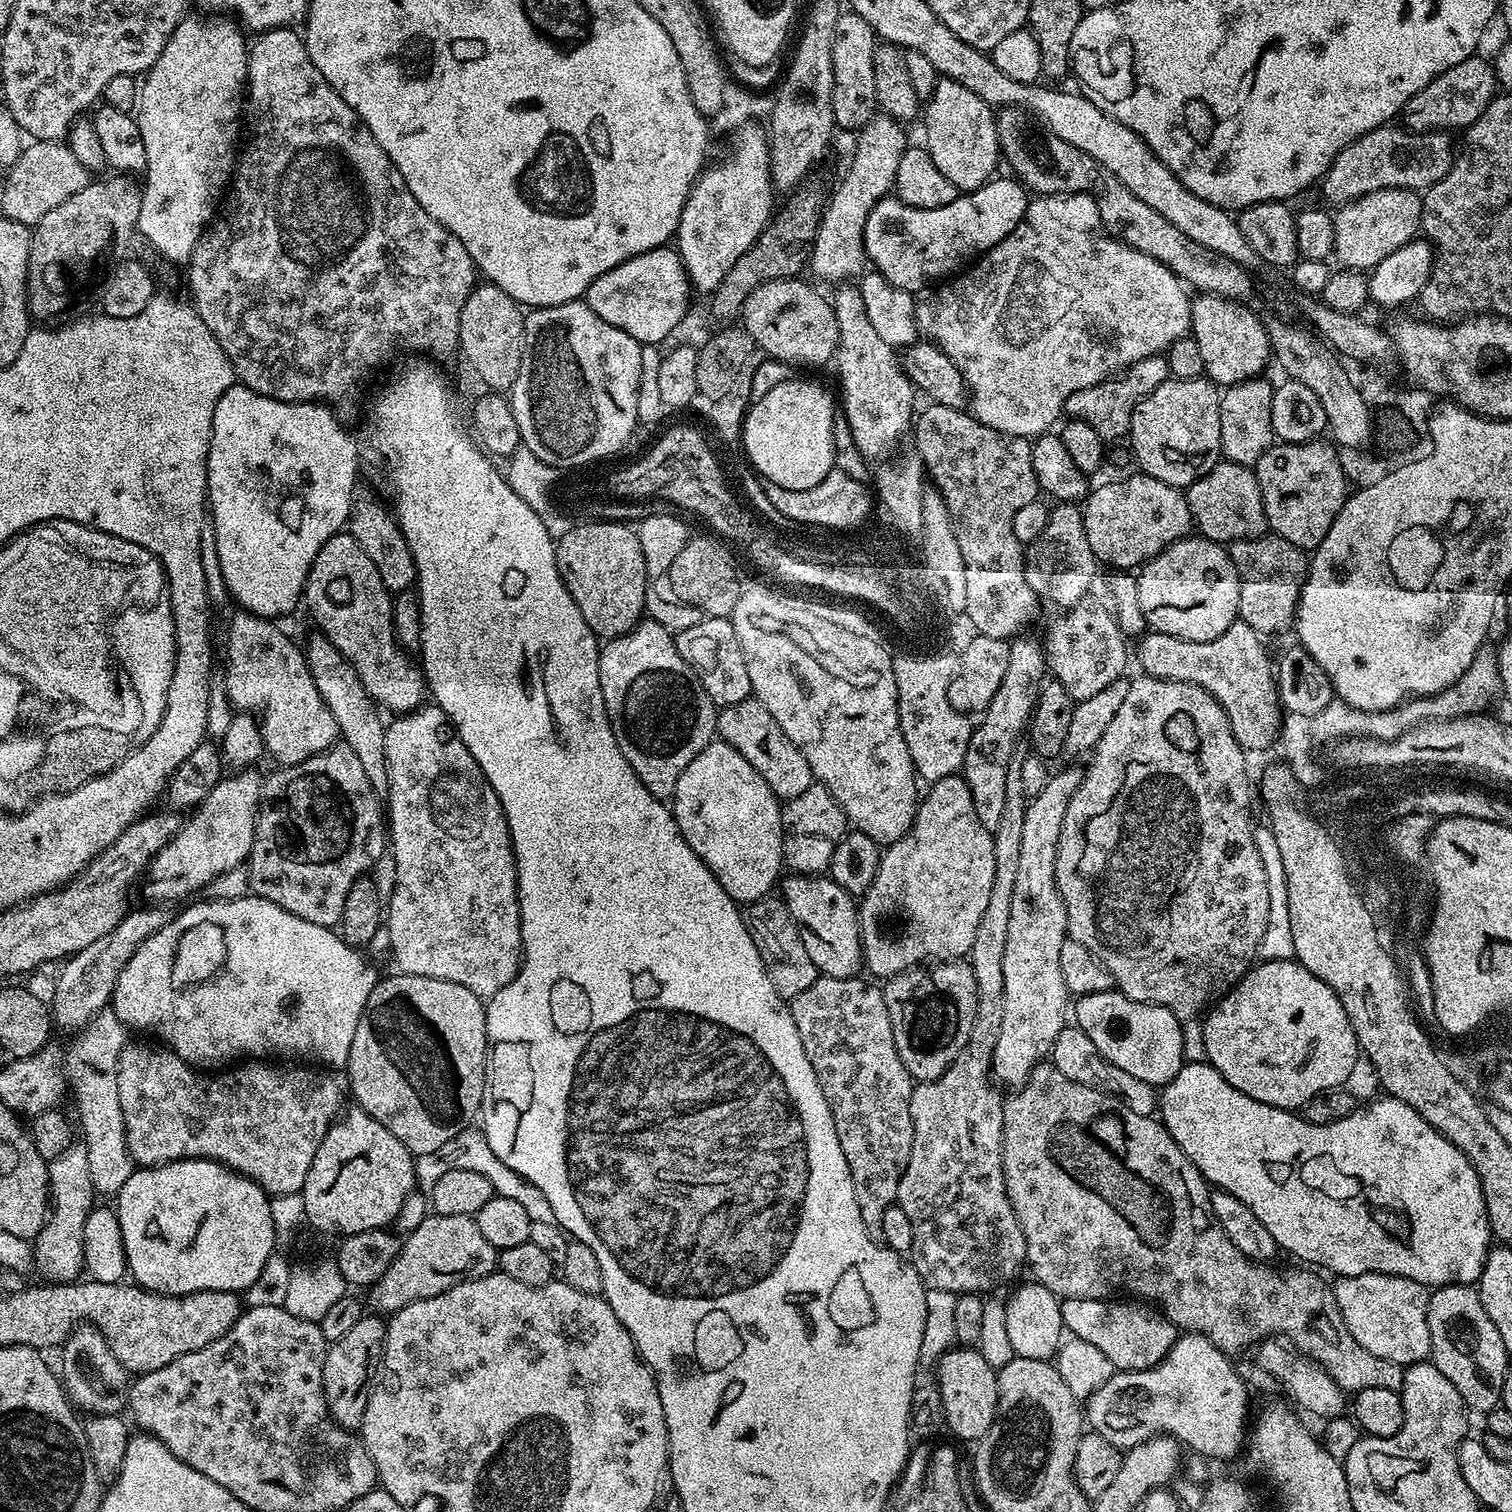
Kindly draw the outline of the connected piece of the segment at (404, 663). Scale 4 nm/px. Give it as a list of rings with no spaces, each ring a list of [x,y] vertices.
[[[341,530],[335,536],[331,536],[318,550],[316,557],[312,559],[312,565],[306,577],[306,583],[302,593],[303,599],[308,600],[308,608],[316,619],[319,631],[338,650],[342,650],[344,657],[358,670],[358,678],[362,678],[362,686],[366,686],[368,695],[376,701],[381,709],[389,708],[392,714],[412,714],[416,708],[426,700],[426,681],[421,665],[415,659],[411,660],[409,653],[401,648],[394,631],[392,622],[393,597],[385,588],[378,570],[374,570],[374,562],[366,558],[366,550],[358,546],[358,542],[347,531]]]

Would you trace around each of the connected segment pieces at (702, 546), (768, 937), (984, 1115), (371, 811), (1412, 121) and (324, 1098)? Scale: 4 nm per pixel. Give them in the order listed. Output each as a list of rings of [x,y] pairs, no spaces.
[[[693,535],[682,546],[678,558],[670,566],[666,584],[672,587],[671,595],[682,604],[689,604],[704,612],[705,617],[731,617],[734,606],[742,591],[742,583],[736,577],[736,564],[732,556],[723,548],[723,543],[717,542],[711,535]]]
[[[769,894],[755,900],[743,909],[742,915],[754,946],[758,946],[758,954],[766,966],[766,974],[774,990],[784,1001],[790,1002],[795,996],[802,994],[802,990],[814,986],[818,975],[816,967],[814,962],[810,962],[806,946],[802,946],[802,934],[794,918],[790,918],[790,910],[779,895]]]
[[[1014,758],[1006,770],[1006,803],[1002,809],[1002,819],[998,822],[998,830],[992,833],[994,842],[994,886],[990,886],[990,902],[986,902],[986,911],[978,922],[978,930],[974,933],[974,946],[970,946],[966,960],[974,970],[974,982],[978,982],[978,1010],[974,1018],[974,1030],[970,1030],[970,1038],[966,1046],[950,1062],[950,1066],[936,1080],[925,1080],[917,1083],[912,1090],[910,1098],[910,1118],[912,1119],[912,1149],[910,1150],[910,1162],[898,1182],[898,1194],[896,1203],[910,1217],[914,1229],[914,1246],[910,1253],[910,1263],[916,1267],[922,1278],[925,1289],[944,1290],[957,1294],[975,1292],[977,1294],[989,1294],[995,1288],[1003,1286],[1007,1280],[1012,1280],[1019,1274],[1020,1268],[1025,1267],[1028,1255],[1026,1254],[1026,1242],[1022,1238],[1022,1230],[1018,1226],[1018,1218],[1010,1206],[1010,1198],[1006,1194],[1006,1182],[1004,1181],[1004,1167],[1002,1166],[1002,1154],[1000,1153],[1000,1139],[1004,1129],[1004,1109],[1002,1096],[996,1093],[997,1085],[992,1077],[992,1059],[994,1058],[994,1046],[998,1046],[998,1030],[1002,1030],[1002,1014],[1004,1013],[1004,979],[1002,978],[1002,954],[1006,954],[1006,926],[1010,926],[1010,902],[1014,898],[1014,881],[1018,879],[1018,857],[1022,846],[1022,822],[1026,818],[1029,797],[1022,790],[1022,759]]]
[[[343,742],[333,744],[332,747],[314,758],[306,758],[306,762],[289,764],[276,771],[280,772],[276,772],[272,777],[267,777],[267,779],[264,780],[264,790],[260,797],[260,813],[256,819],[254,842],[252,843],[252,849],[246,861],[248,887],[255,895],[266,898],[278,906],[282,906],[282,910],[290,910],[290,914],[298,914],[298,918],[302,918],[306,922],[314,922],[318,926],[332,928],[340,923],[343,906],[346,903],[346,896],[351,886],[353,886],[360,877],[371,873],[372,871],[370,870],[379,862],[380,855],[382,855],[383,852],[385,855],[386,812],[382,807],[381,797],[370,786],[370,778],[366,778],[366,773],[360,763],[358,754],[354,754],[354,750],[350,750],[350,746]]]
[[[1474,54],[1458,66],[1450,66],[1450,70],[1442,70],[1438,78],[1434,78],[1402,109],[1403,127],[1409,132],[1434,132],[1437,130],[1466,130],[1486,110],[1486,106],[1498,94],[1496,69],[1491,59],[1483,60],[1480,54]]]
[[[135,1042],[125,1044],[116,1067],[118,1098],[124,1115],[124,1129],[128,1132],[128,1153],[131,1154],[137,1165],[155,1166],[168,1164],[171,1160],[216,1160],[220,1164],[226,1165],[227,1168],[234,1169],[235,1172],[241,1172],[246,1178],[256,1181],[257,1186],[263,1192],[268,1193],[269,1197],[294,1195],[303,1189],[306,1174],[310,1170],[310,1162],[314,1162],[314,1154],[318,1154],[318,1146],[322,1142],[322,1138],[326,1138],[330,1126],[336,1123],[342,1112],[342,1107],[340,1108],[340,1088],[330,1077],[323,1076],[320,1073],[323,1071],[313,1070],[308,1066],[279,1068],[276,1065],[279,1063],[276,1062],[244,1062],[239,1066],[217,1071],[213,1075],[216,1077],[211,1080],[208,1077],[211,1075],[201,1074],[191,1064],[187,1064],[185,1060],[178,1058],[178,1054],[173,1052],[171,1048],[152,1044],[135,1044]]]

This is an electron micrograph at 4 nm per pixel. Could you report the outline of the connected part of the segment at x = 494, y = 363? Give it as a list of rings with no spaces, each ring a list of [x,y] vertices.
[[[477,283],[462,306],[462,318],[458,326],[459,355],[464,355],[472,372],[485,384],[485,389],[496,394],[507,393],[518,378],[524,353],[525,309],[506,294],[497,284]]]

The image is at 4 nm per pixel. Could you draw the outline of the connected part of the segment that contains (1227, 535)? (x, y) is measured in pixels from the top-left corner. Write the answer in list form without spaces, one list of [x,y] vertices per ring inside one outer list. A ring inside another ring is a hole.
[[[1221,459],[1202,478],[1186,489],[1188,514],[1195,531],[1206,540],[1225,546],[1236,540],[1257,540],[1269,531],[1266,510],[1262,506],[1262,490],[1255,471],[1249,465]]]

